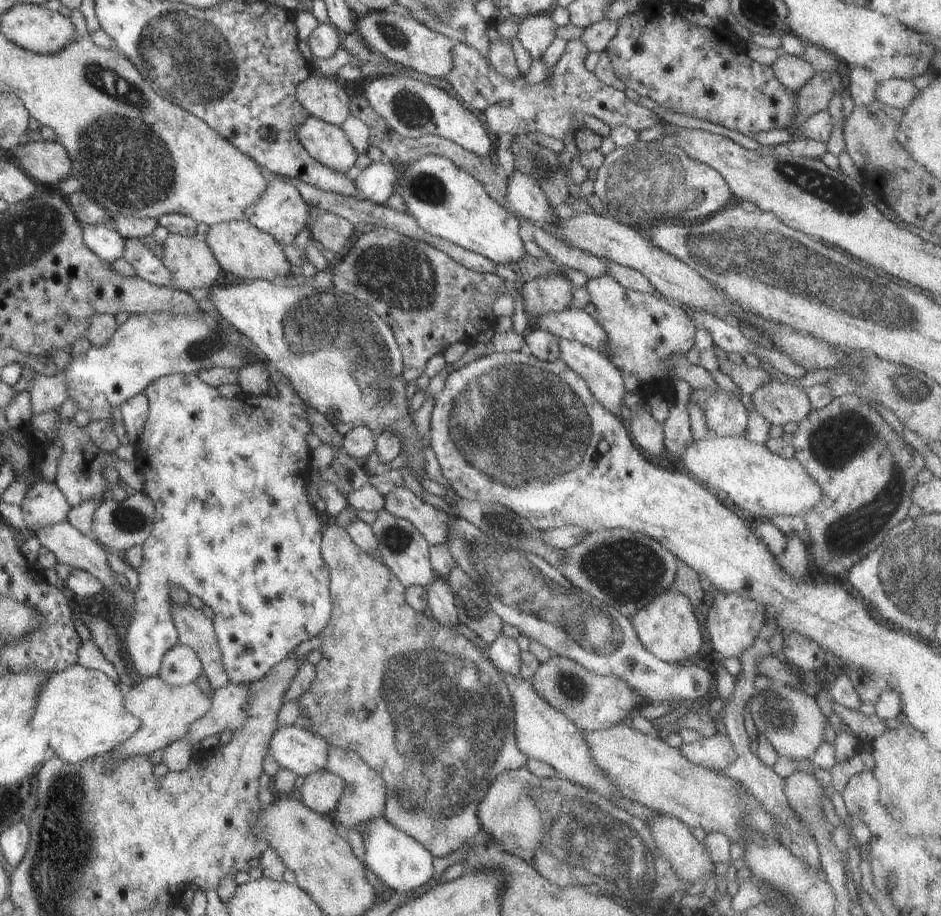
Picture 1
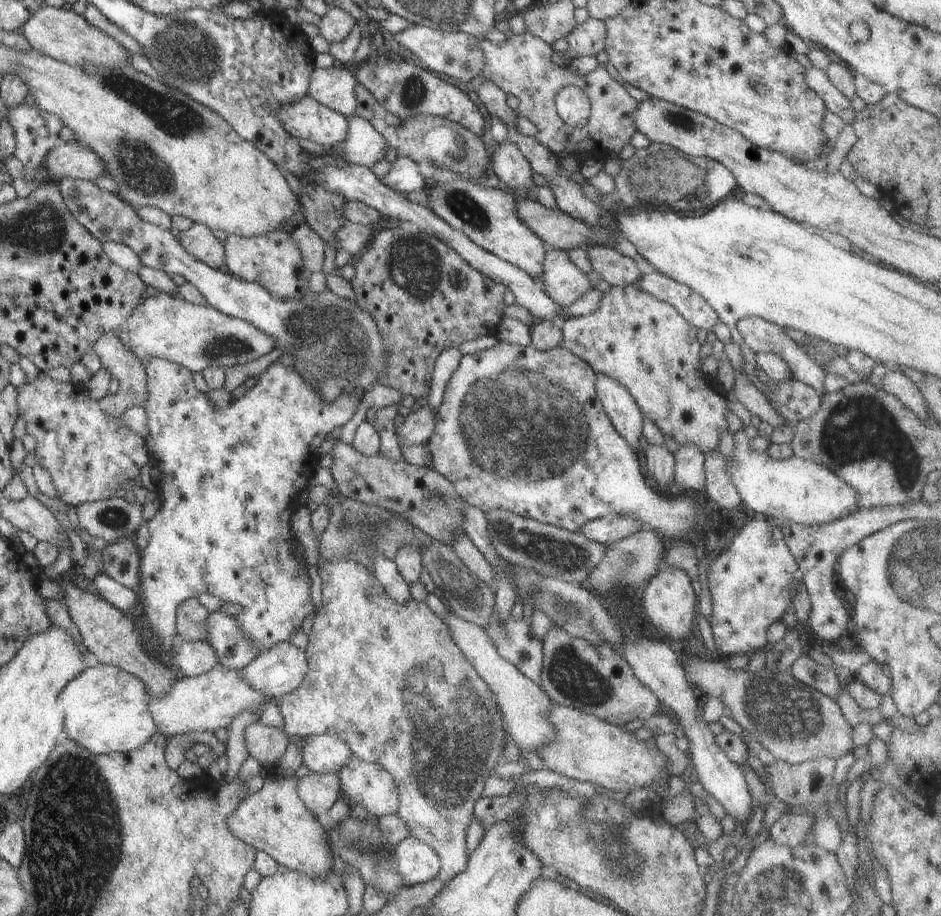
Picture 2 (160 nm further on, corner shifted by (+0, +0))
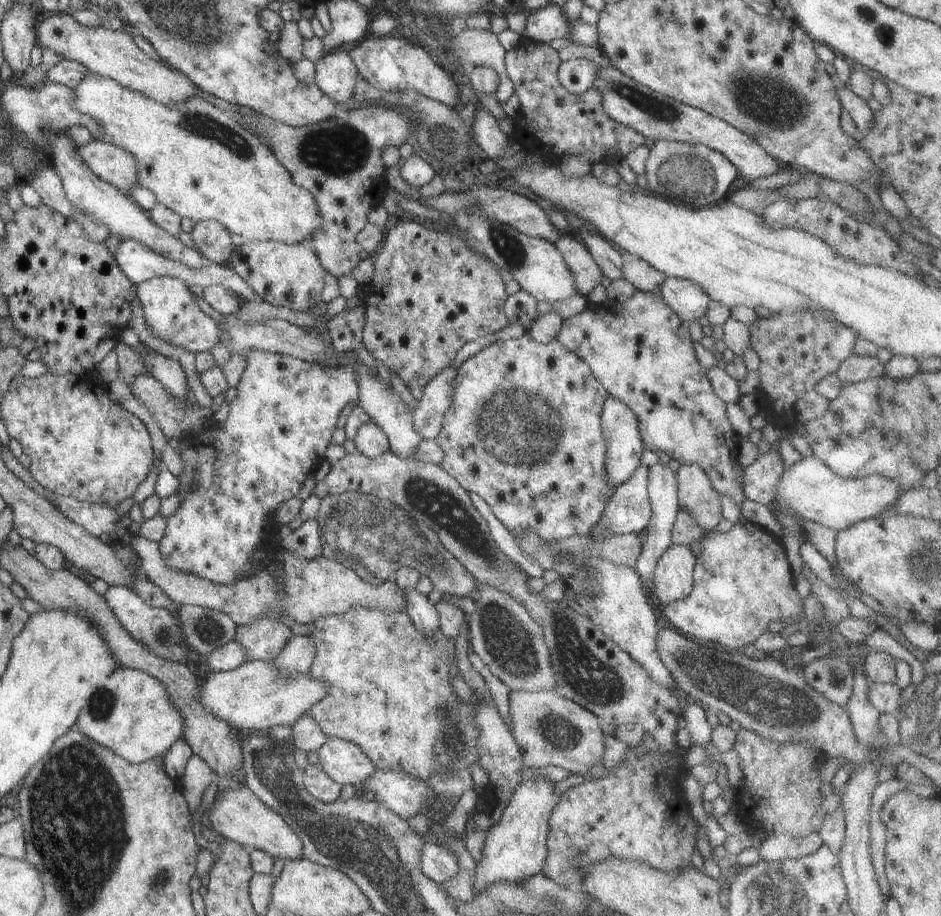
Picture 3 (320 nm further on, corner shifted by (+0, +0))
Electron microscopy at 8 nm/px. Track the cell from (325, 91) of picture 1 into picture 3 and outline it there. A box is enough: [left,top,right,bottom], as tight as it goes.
[315,51,359,104]

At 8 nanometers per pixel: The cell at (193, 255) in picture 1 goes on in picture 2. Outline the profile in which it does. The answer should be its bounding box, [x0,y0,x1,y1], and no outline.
[179,223,225,268]

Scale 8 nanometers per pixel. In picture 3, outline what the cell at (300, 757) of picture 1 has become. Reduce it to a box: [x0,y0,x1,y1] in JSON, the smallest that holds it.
[316,739,378,791]

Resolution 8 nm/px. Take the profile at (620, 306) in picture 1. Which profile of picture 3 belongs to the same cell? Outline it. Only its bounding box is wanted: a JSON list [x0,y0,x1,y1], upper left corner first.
[557,290,745,508]

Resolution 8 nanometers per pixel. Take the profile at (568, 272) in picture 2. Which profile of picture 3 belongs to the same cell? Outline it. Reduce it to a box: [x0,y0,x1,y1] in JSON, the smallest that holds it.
[553,234,604,296]

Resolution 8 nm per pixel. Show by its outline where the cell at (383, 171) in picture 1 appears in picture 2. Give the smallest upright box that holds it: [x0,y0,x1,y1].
[381,154,429,194]

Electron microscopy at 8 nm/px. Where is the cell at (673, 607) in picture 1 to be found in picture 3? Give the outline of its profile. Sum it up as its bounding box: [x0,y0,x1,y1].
[653,544,696,606]

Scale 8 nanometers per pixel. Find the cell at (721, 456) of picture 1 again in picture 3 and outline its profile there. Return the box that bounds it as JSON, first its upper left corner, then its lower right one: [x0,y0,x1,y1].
[775,455,908,532]

